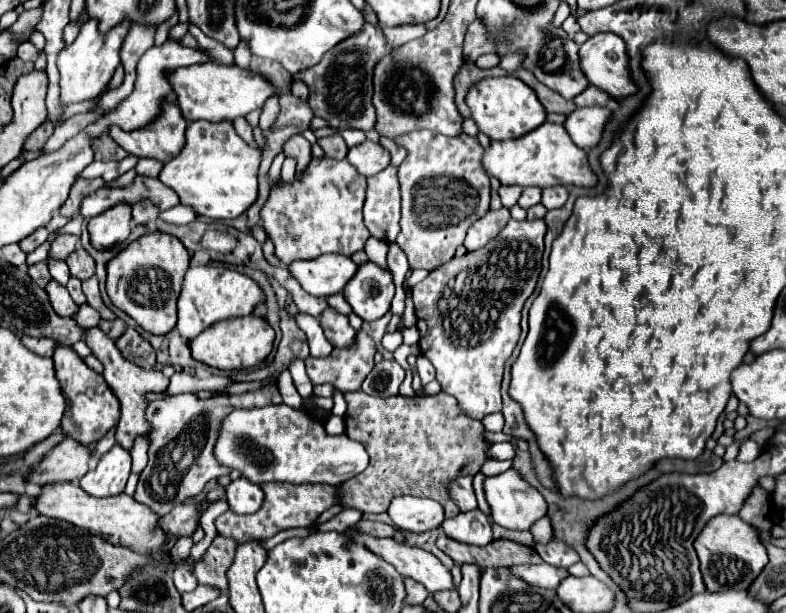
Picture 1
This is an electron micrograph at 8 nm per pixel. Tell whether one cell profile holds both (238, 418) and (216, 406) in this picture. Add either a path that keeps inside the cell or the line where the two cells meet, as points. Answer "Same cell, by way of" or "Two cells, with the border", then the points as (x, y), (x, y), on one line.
Two cells, with the border (214, 450), (216, 440), (218, 440), (220, 422), (226, 418), (228, 412), (236, 408), (252, 409), (253, 407), (275, 404)

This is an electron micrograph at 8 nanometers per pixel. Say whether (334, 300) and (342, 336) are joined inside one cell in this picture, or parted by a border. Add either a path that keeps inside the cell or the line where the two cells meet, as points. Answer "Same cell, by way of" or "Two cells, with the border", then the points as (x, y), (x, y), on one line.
Two cells, with the border (327, 305), (329, 307), (332, 307), (335, 311), (338, 311), (339, 313), (348, 316)

